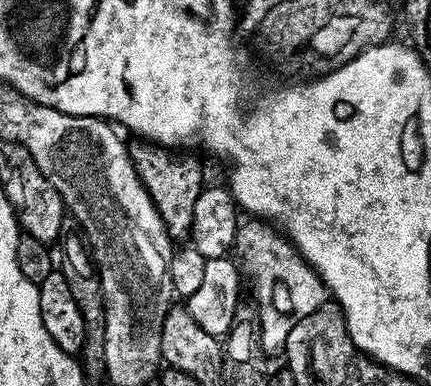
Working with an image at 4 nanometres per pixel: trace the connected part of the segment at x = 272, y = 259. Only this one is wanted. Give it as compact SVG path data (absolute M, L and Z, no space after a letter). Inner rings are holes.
M241 225L237 229L234 254L256 293L254 302L260 316L260 341L265 351L280 352L286 344L286 336L290 336L290 328L319 308L321 299L312 297L322 290L322 283L316 271L296 253L287 237L281 236L271 225L252 225L256 226Z

